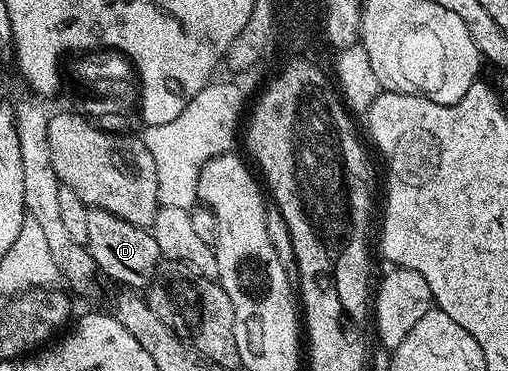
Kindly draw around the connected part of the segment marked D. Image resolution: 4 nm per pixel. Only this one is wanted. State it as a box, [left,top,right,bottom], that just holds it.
[85,208,161,291]

